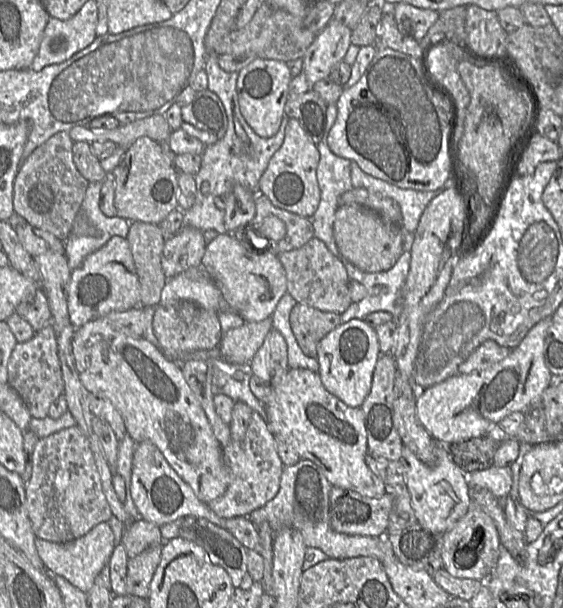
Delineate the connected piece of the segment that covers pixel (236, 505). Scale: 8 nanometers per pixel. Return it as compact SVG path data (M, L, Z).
M255 411L251 415L245 437L241 442L230 440L222 448L222 460L229 471L229 483L225 492L208 504L223 518L248 516L273 499L279 490L284 469L276 449L276 440L264 419Z

